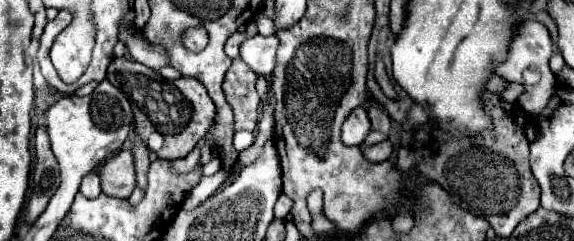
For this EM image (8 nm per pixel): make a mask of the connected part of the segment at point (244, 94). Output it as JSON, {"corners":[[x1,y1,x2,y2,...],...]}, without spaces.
{"corners":[[239,57,232,61,231,69,225,75,223,91,235,113,235,131,239,129,255,131,257,127,261,105,261,97,255,89,257,78,258,75,255,75]]}

